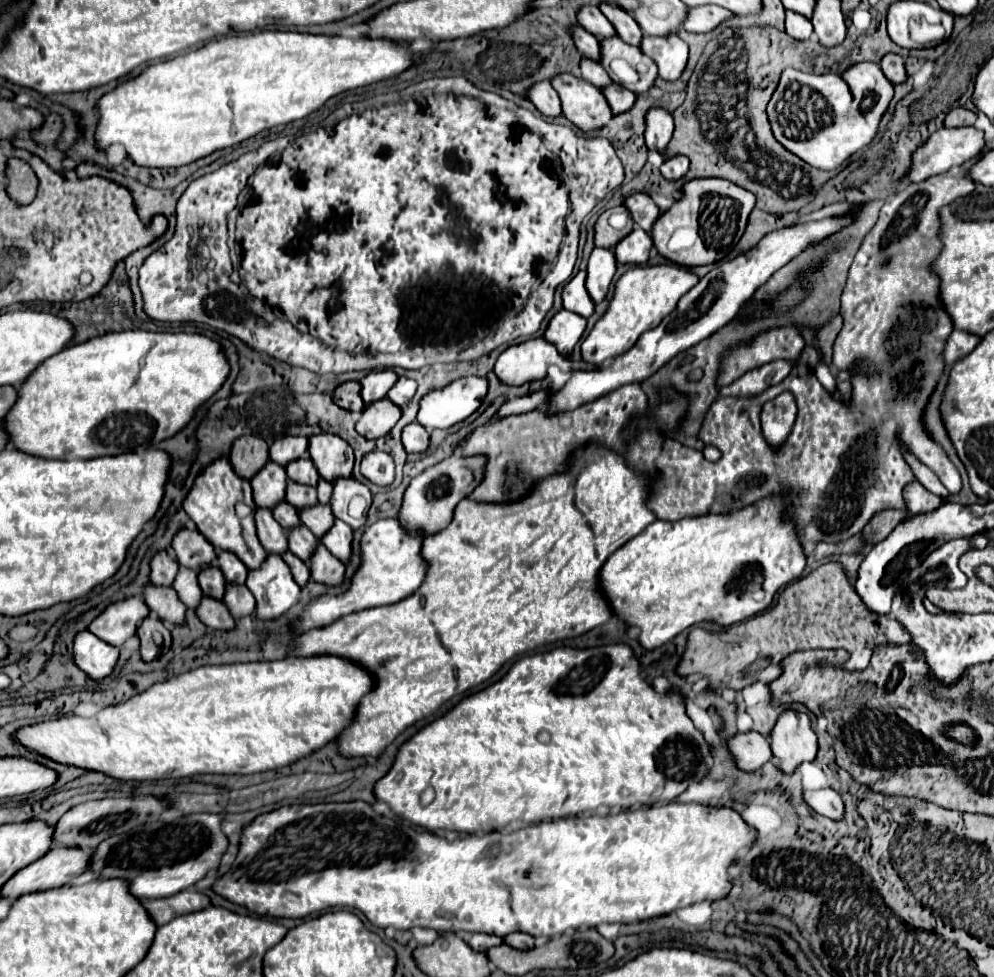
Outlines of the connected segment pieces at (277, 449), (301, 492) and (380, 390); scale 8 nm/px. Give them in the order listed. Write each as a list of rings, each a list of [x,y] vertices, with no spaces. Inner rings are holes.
[[[285,436],[285,438],[273,442],[273,446],[269,450],[269,458],[273,462],[277,462],[279,466],[287,466],[289,462],[305,456],[307,448],[309,448],[309,440],[305,440],[301,436]]]
[[[289,480],[289,488],[287,488],[285,500],[289,504],[293,504],[297,510],[303,510],[303,508],[309,508],[309,506],[319,504],[317,492],[315,492],[313,486],[301,486],[301,484],[293,482],[293,480]]]
[[[377,370],[377,372],[367,374],[361,380],[361,396],[363,396],[365,404],[385,398],[389,388],[393,388],[393,384],[397,382],[397,378],[399,376],[395,370]]]

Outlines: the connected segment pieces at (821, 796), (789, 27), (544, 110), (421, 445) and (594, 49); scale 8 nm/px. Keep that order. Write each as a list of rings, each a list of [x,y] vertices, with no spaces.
[[[833,788],[825,790],[809,790],[803,794],[805,802],[817,812],[831,820],[843,820],[845,818],[845,804],[841,800],[841,794]]]
[[[787,12],[787,22],[785,22],[785,30],[791,38],[795,40],[809,40],[813,34],[813,26],[811,20],[805,20],[803,16],[797,16],[795,12]]]
[[[537,84],[537,88],[533,88],[533,92],[529,94],[529,100],[535,104],[535,108],[543,116],[557,118],[563,114],[561,104],[559,104],[559,96],[551,84]]]
[[[413,422],[403,428],[403,448],[407,454],[427,452],[429,444],[431,444],[431,436],[419,422]]]
[[[577,26],[577,28],[573,28],[573,36],[575,36],[575,44],[577,44],[577,50],[581,52],[581,56],[595,60],[595,62],[601,60],[601,42],[593,34],[589,34],[581,26]]]

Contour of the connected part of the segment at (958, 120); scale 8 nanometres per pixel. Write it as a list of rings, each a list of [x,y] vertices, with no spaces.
[[[953,108],[947,118],[945,118],[945,126],[947,128],[959,128],[959,126],[973,126],[977,120],[977,114],[967,110],[967,108]]]

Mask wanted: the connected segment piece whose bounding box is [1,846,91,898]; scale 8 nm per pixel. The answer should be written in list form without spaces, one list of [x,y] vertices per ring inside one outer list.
[[[55,846],[43,858],[29,864],[21,872],[17,872],[17,876],[13,876],[5,884],[5,888],[1,890],[1,896],[19,898],[35,890],[65,886],[87,870],[89,860],[91,860],[91,854],[87,854],[81,848]]]

